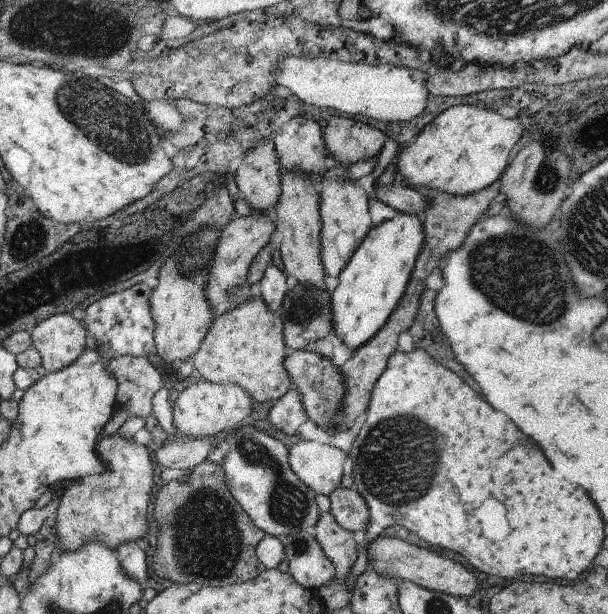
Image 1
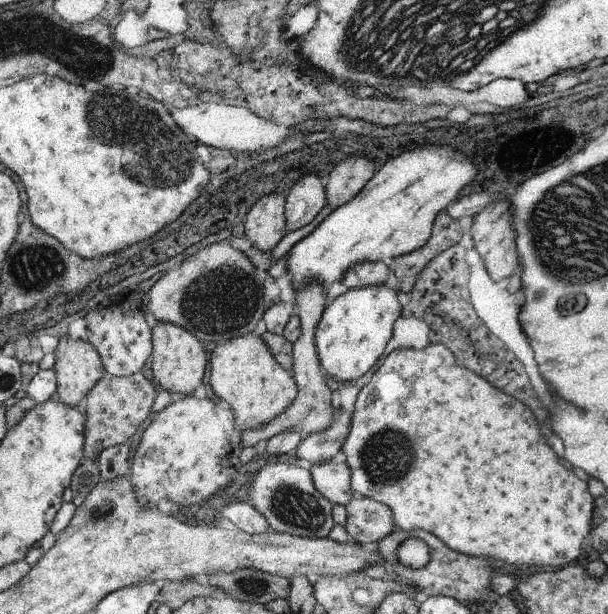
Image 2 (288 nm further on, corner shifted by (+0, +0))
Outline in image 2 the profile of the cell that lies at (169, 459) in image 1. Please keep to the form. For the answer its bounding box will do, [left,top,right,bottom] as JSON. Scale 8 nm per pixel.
[237,280,333,450]

